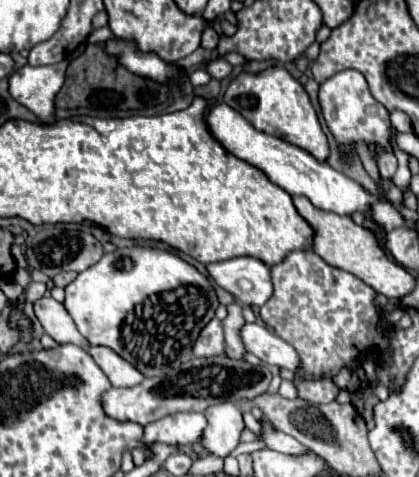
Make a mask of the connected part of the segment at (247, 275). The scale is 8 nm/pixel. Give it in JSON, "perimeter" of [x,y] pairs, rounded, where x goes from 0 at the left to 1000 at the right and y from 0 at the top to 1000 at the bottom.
{"perimeter":[[[558,539],[496,556],[501,581],[587,639],[625,644],[649,623],[649,581],[630,547]]]}

